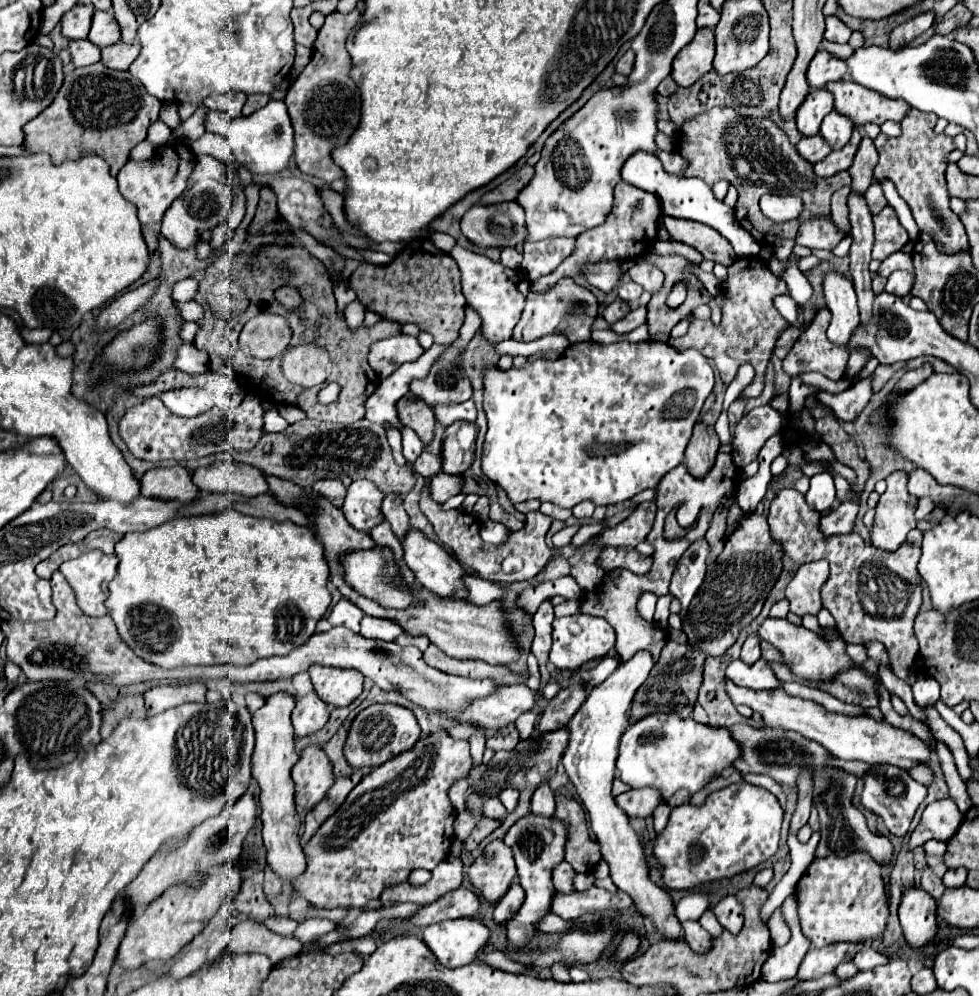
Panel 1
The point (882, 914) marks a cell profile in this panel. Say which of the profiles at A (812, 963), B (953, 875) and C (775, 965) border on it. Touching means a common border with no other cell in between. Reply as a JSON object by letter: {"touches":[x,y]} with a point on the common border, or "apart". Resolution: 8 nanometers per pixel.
{"A":{"touches":[833,943]},"B":"apart","C":{"touches":[799,923]}}

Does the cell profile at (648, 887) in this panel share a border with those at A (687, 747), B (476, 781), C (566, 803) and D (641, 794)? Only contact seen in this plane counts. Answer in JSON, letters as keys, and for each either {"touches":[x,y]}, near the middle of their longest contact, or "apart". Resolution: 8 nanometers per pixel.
{"A":{"touches":[618,748]},"B":{"touches":[566,744]},"C":{"touches":[589,828]},"D":{"touches":[621,808]}}

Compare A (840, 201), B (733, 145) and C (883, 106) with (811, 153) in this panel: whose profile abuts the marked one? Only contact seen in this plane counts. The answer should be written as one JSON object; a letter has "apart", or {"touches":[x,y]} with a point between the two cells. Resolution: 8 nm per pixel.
{"A":"apart","B":{"touches":[802,156]},"C":"apart"}

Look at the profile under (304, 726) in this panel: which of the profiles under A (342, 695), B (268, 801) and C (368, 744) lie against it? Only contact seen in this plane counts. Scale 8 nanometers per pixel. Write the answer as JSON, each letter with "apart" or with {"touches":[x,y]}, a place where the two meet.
{"A":{"touches":[321,699]},"B":{"touches":[291,719]},"C":"apart"}

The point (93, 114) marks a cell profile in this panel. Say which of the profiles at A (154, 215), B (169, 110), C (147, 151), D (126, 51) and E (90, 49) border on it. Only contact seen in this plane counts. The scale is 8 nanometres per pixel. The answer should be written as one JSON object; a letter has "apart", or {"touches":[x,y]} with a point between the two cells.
{"A":{"touches":[122,167]},"B":{"touches":[159,110]},"C":{"touches":[135,146]},"D":{"touches":[110,68]},"E":{"touches":[85,66]}}

